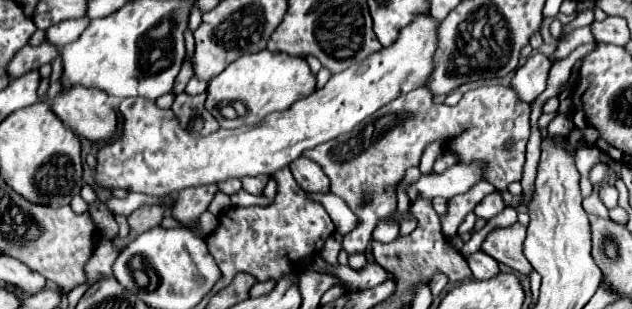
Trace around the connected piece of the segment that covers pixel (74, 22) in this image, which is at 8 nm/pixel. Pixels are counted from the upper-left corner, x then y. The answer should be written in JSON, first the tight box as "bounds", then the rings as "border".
{"bounds":[45,17,89,49],"border":[[[87,17],[81,19],[69,19],[69,21],[61,21],[55,27],[51,27],[49,31],[45,31],[45,41],[49,41],[51,45],[57,45],[57,49],[63,49],[65,43],[71,43],[79,37],[79,33],[89,25]]]}

